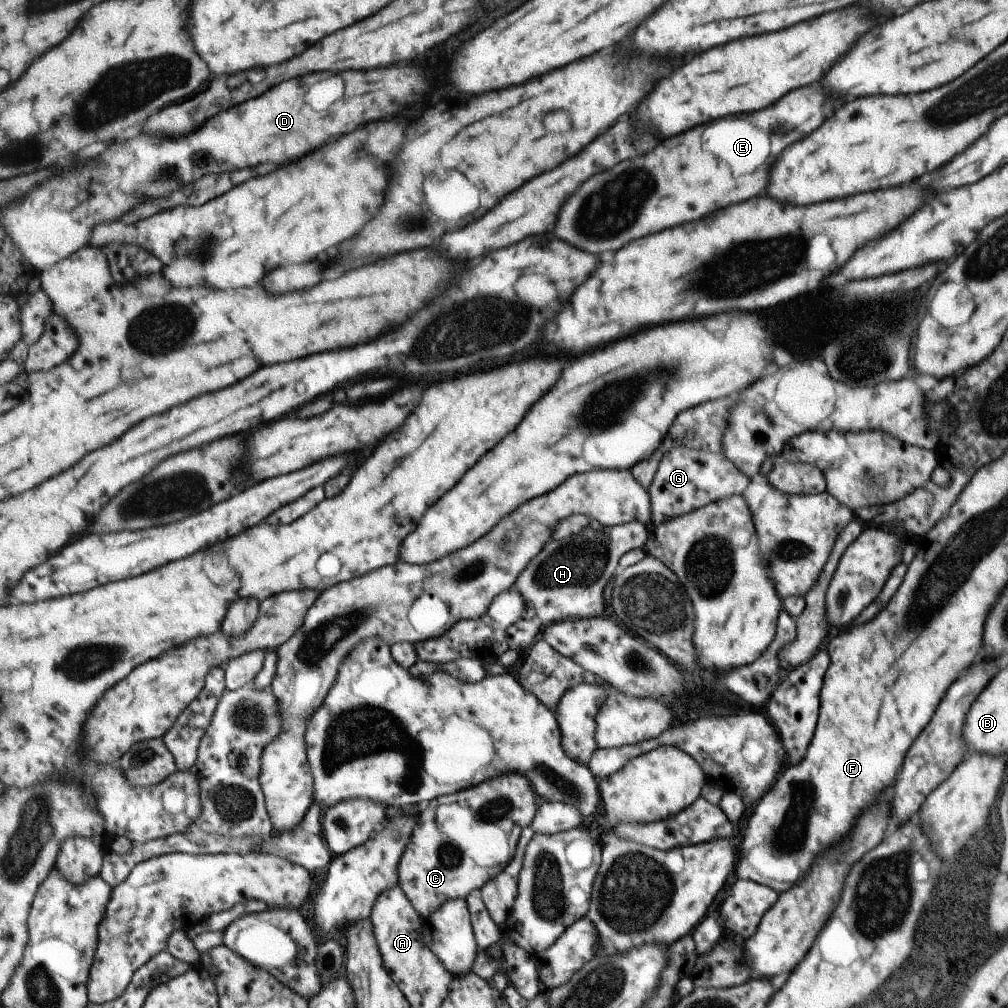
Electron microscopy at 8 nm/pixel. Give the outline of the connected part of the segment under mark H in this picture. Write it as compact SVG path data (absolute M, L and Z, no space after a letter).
M633 521L615 527L602 526L598 532L587 527L583 532L569 538L554 539L545 545L540 554L520 574L513 589L517 589L524 596L529 610L541 619L545 628L569 619L605 616L605 594L603 594L605 586L611 582L611 576L615 574L625 554L633 549L643 549L650 535L651 530L645 523Z

